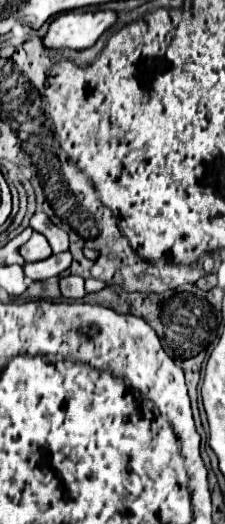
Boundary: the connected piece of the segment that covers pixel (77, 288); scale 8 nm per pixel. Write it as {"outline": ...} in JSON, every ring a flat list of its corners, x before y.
{"outline":[[76,275,60,279,60,289,62,289,62,295,66,299,82,299,86,295,86,291,84,291,84,279,76,277]]}

